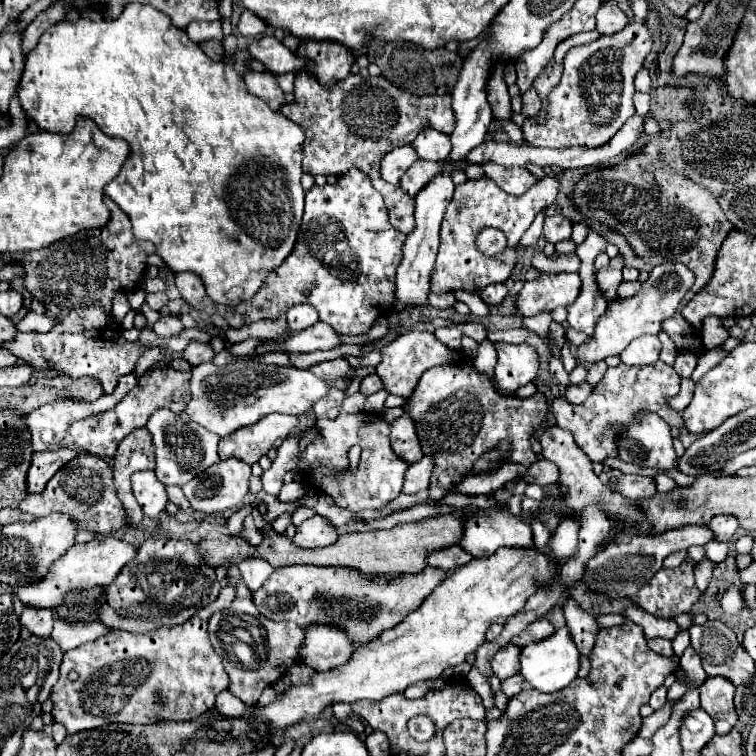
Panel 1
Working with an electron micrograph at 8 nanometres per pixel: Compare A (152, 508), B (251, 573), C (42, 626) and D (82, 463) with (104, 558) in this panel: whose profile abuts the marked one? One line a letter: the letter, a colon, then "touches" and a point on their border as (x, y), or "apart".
A: apart
B: apart
C: touches (39, 607)
D: touches (107, 535)

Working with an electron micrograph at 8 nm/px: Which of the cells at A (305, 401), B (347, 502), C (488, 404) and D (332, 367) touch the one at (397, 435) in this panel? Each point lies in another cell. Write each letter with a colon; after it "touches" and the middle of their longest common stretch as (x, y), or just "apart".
A: apart
B: touches (392, 448)
C: touches (416, 432)
D: apart

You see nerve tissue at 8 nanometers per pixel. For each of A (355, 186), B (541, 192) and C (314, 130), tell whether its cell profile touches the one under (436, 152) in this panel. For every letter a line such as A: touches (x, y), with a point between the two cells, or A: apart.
A: apart
B: apart
C: touches (429, 128)

